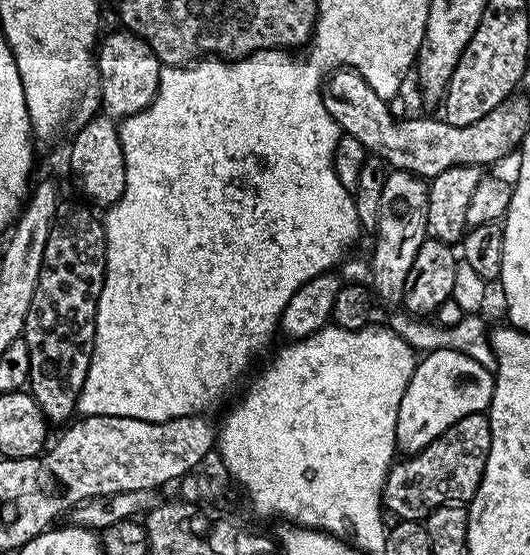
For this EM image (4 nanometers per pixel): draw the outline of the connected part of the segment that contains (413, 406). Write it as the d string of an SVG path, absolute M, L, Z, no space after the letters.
M450 348L427 352L417 362L414 377L410 377L406 393L402 393L402 405L398 405L397 448L405 456L417 455L462 417L487 412L492 406L493 386L493 372L478 365L478 361Z

